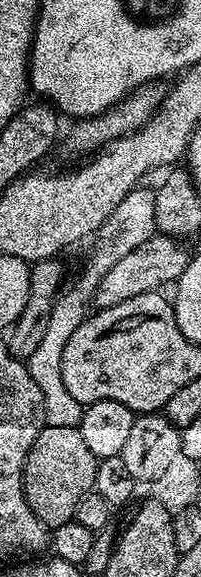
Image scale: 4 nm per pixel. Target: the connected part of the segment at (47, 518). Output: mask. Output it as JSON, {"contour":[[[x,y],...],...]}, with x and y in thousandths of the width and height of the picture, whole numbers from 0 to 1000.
{"contour":[[[209,738],[194,756],[174,756],[174,769],[154,769],[154,783],[134,783],[114,832],[124,865],[219,912],[259,915],[363,903],[393,867],[463,849],[488,799],[388,740]]]}

